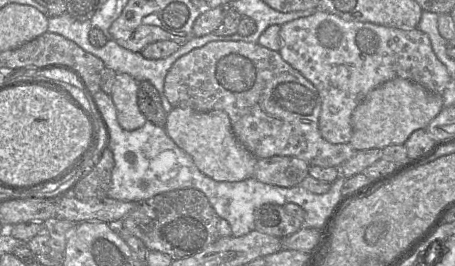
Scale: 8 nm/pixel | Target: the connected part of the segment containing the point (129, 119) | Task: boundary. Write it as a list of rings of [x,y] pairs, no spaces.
[[[117,73],[110,94],[116,107],[118,123],[124,130],[141,128],[147,121],[138,107],[138,82],[126,73]]]

